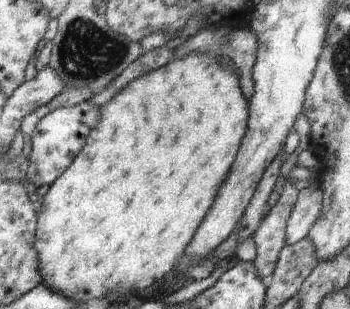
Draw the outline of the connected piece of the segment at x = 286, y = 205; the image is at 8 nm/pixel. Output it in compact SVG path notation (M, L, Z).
M286 178L278 203L268 211L253 234L257 248L256 260L253 262L254 268L256 274L263 280L269 278L274 272L278 255L286 245L285 230L298 192L300 189Z

